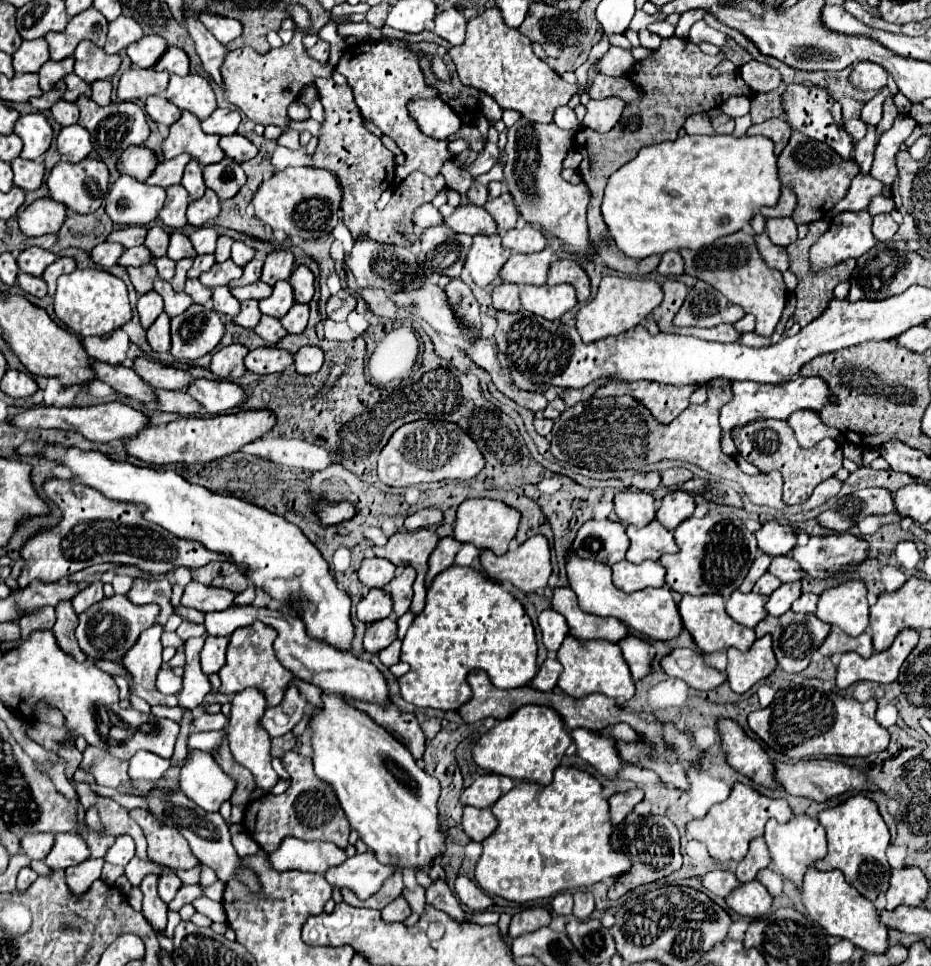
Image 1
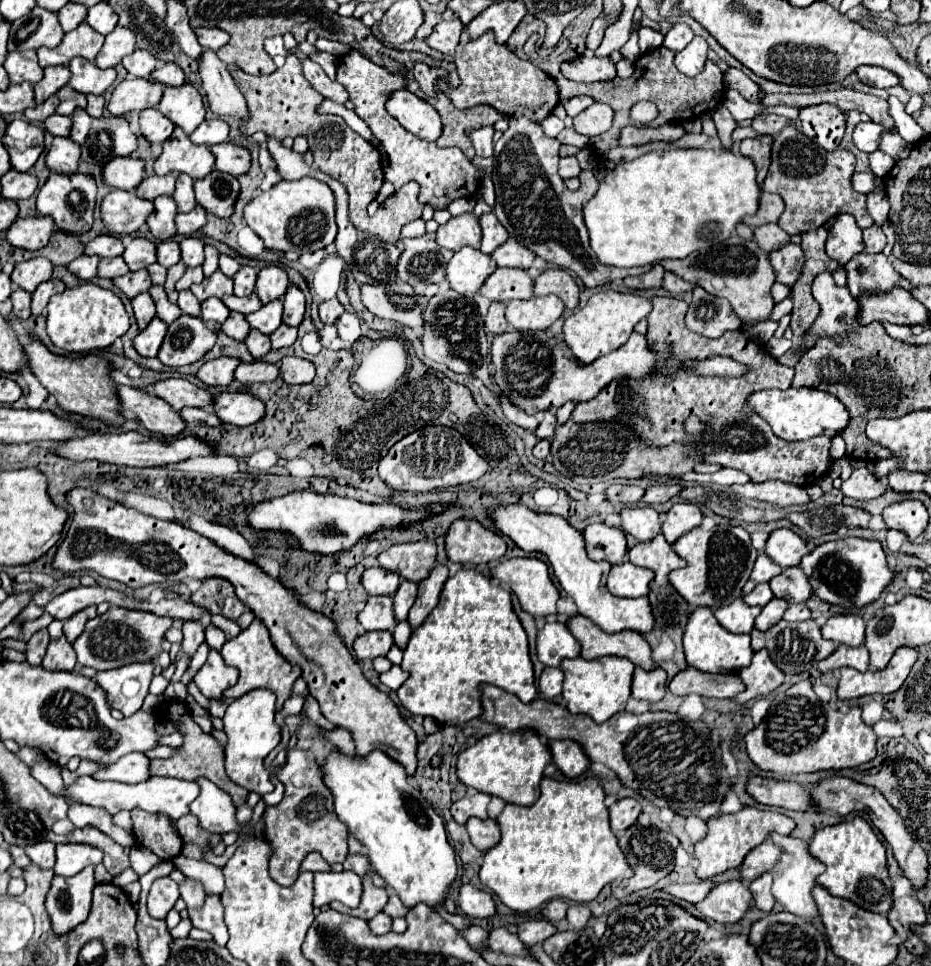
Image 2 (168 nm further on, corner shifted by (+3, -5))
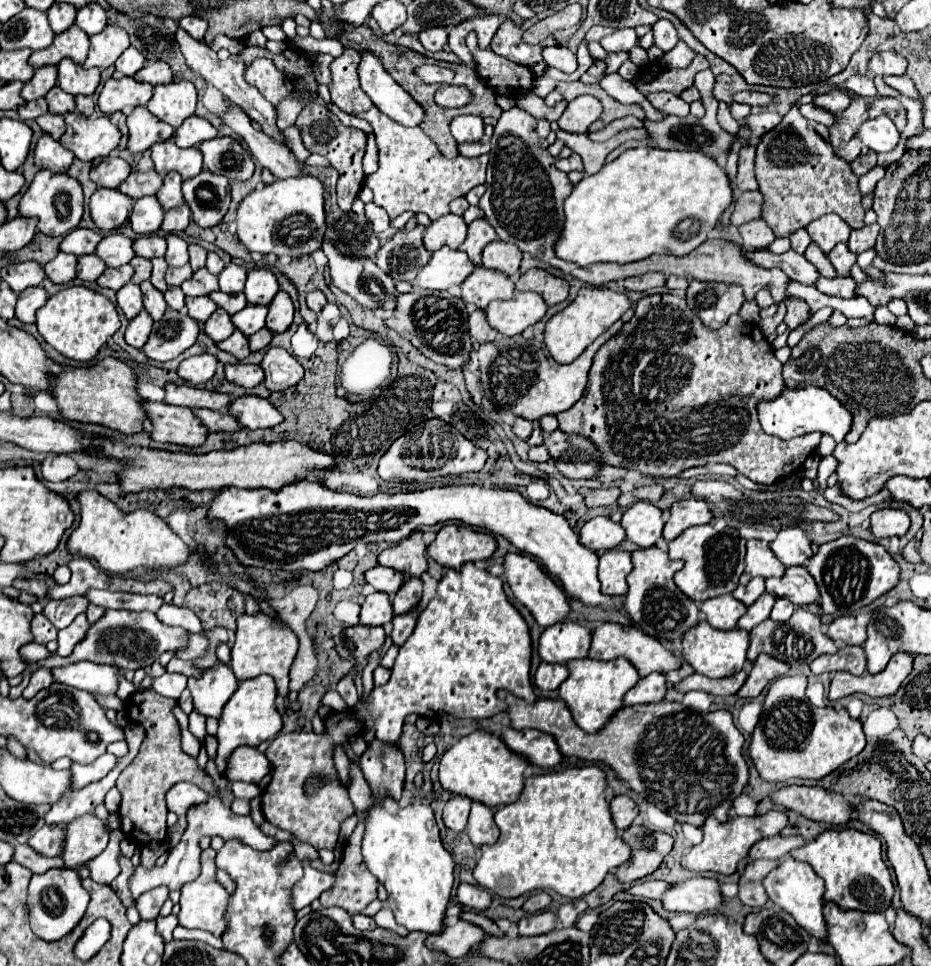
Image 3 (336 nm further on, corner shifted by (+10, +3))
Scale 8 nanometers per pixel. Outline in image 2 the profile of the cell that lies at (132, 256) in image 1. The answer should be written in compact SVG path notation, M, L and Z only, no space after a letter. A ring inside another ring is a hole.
M117 256L117 258L101 258L97 270L99 270L97 272L99 278L111 278L111 280L129 272L129 268L125 266L125 262L123 262L121 256Z

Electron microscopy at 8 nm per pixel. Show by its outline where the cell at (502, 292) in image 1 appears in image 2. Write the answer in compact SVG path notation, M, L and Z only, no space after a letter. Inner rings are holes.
M493 302L489 306L489 312L485 316L485 326L487 326L487 332L491 332L493 336L509 330L509 324L505 322L503 312L505 312L505 304L501 304L501 302Z

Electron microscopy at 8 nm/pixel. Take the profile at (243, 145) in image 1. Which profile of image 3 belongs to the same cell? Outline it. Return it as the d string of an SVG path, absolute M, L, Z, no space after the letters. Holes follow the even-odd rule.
M216 136L198 146L204 154L204 168L222 174L230 180L248 180L254 172L254 162L248 150L230 136Z

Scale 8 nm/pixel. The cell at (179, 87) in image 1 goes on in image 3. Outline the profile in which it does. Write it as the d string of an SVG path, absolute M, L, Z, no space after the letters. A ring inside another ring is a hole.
M174 80L170 84L160 84L154 88L154 96L146 108L160 120L178 128L196 108L196 88L188 80Z

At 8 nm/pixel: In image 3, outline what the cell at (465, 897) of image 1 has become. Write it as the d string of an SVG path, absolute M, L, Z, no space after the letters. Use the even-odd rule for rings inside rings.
M460 884L456 896L462 906L474 908L474 910L486 910L492 902L488 890L480 888L480 886L472 886L472 884Z

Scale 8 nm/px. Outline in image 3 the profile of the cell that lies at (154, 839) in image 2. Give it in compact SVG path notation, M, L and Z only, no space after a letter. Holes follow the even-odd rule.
M138 690L128 702L128 718L142 724L146 730L146 738L140 746L138 756L122 770L122 774L116 780L116 788L122 794L122 804L120 804L120 822L122 822L122 832L124 836L140 846L146 846L150 842L164 842L166 840L166 792L168 788L174 786L174 782L194 782L200 784L202 790L206 790L210 796L220 796L220 788L214 784L212 776L202 770L196 762L196 758L188 756L182 750L182 734L180 734L180 724L174 716L174 706L178 702L174 698L160 696L154 690Z

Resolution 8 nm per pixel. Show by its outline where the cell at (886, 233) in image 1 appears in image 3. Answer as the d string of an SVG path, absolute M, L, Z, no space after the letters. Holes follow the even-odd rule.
M870 224L870 226L864 226L864 228L852 230L850 240L848 240L848 248L850 248L850 252L860 254L860 252L864 252L864 250L868 250L868 248L874 248L878 230L880 230L878 224Z

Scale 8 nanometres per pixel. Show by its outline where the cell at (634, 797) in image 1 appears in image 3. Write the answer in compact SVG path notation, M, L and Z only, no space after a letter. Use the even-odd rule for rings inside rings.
M616 796L610 802L610 812L612 812L612 820L616 824L618 830L624 830L632 824L632 820L638 814L638 806L628 798L628 796Z

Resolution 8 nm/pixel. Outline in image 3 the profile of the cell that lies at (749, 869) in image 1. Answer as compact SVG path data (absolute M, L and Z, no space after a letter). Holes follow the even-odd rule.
M774 836L774 838L762 838L758 840L750 852L748 858L750 860L758 860L758 858L768 858L768 860L778 860L782 856L786 856L790 850L802 846L804 840L800 836Z

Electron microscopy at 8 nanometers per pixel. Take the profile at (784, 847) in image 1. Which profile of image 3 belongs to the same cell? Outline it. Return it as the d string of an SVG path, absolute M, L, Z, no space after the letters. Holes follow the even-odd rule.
M786 856L784 860L780 860L780 864L772 872L766 874L764 888L770 896L770 900L776 906L780 906L784 912L792 914L794 920L798 920L798 924L802 924L812 934L812 938L818 938L818 940L826 938L826 924L824 924L824 918L822 918L824 884L816 876L816 872L812 870L810 864L798 862L792 856Z

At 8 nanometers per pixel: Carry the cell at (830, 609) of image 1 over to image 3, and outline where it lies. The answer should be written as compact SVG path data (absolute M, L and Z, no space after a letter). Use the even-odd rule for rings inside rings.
M850 614L838 616L830 622L826 634L836 642L836 646L862 646L866 640L866 628L858 626L856 618Z

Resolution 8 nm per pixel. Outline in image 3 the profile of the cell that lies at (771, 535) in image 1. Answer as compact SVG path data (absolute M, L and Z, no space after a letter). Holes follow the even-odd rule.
M784 528L778 532L776 540L770 544L774 556L784 566L804 566L812 556L812 544L802 528Z

